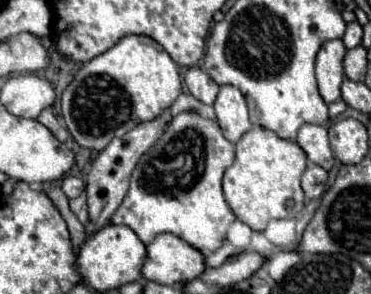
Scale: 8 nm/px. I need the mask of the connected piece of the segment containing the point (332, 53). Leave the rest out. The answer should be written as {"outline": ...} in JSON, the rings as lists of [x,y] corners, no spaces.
{"outline":[[[330,40],[324,42],[318,56],[316,56],[316,80],[320,96],[326,104],[332,104],[334,100],[340,100],[340,86],[344,80],[342,60],[344,60],[346,48],[342,40]]]}

